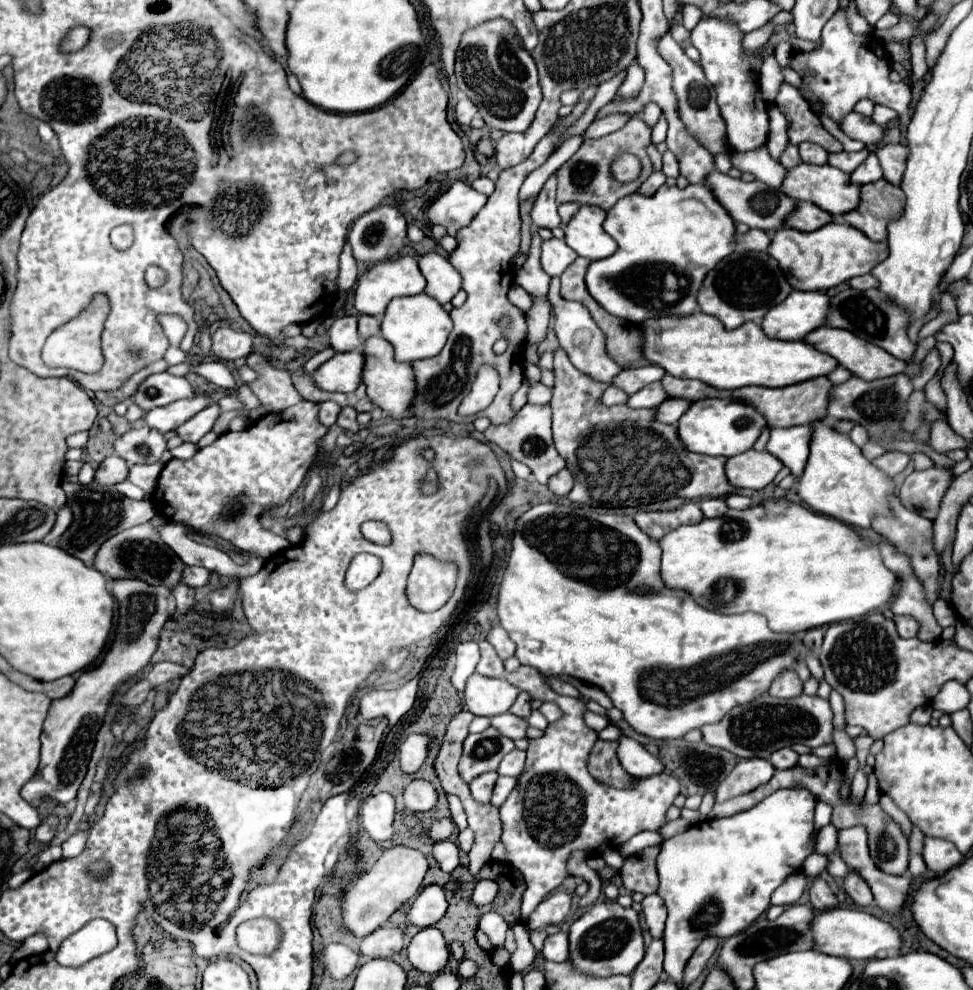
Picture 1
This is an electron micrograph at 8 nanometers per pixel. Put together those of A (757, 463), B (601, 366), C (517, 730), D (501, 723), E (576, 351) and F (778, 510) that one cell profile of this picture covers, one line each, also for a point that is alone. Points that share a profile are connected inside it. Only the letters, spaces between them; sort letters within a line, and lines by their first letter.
A
B E
C D
F

